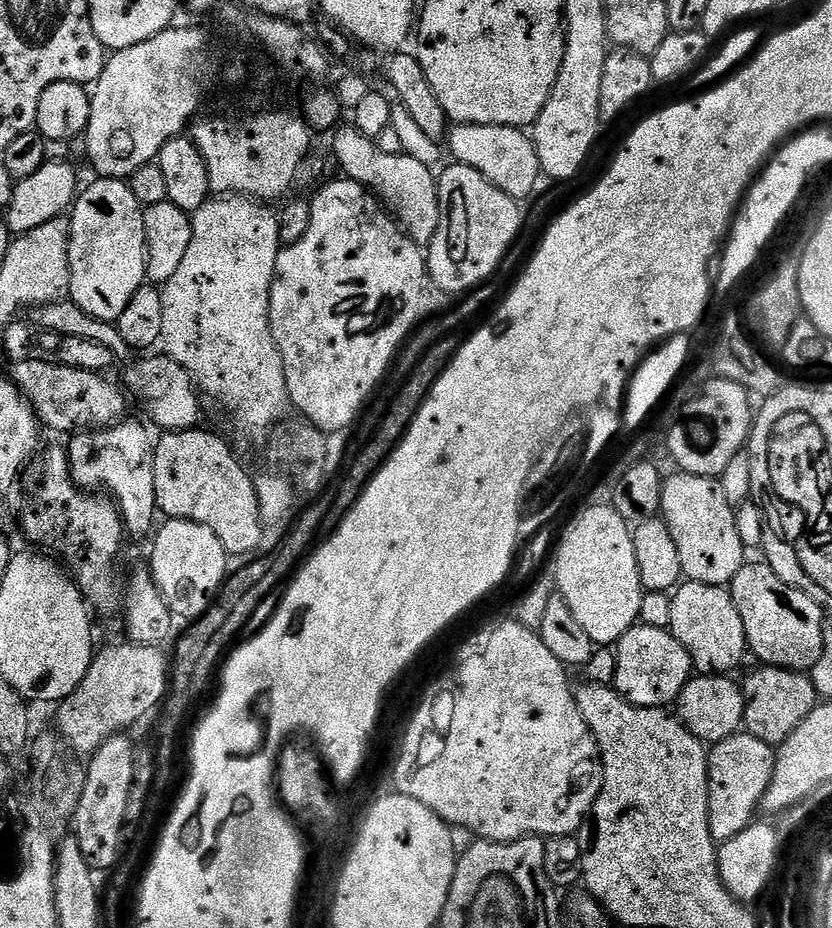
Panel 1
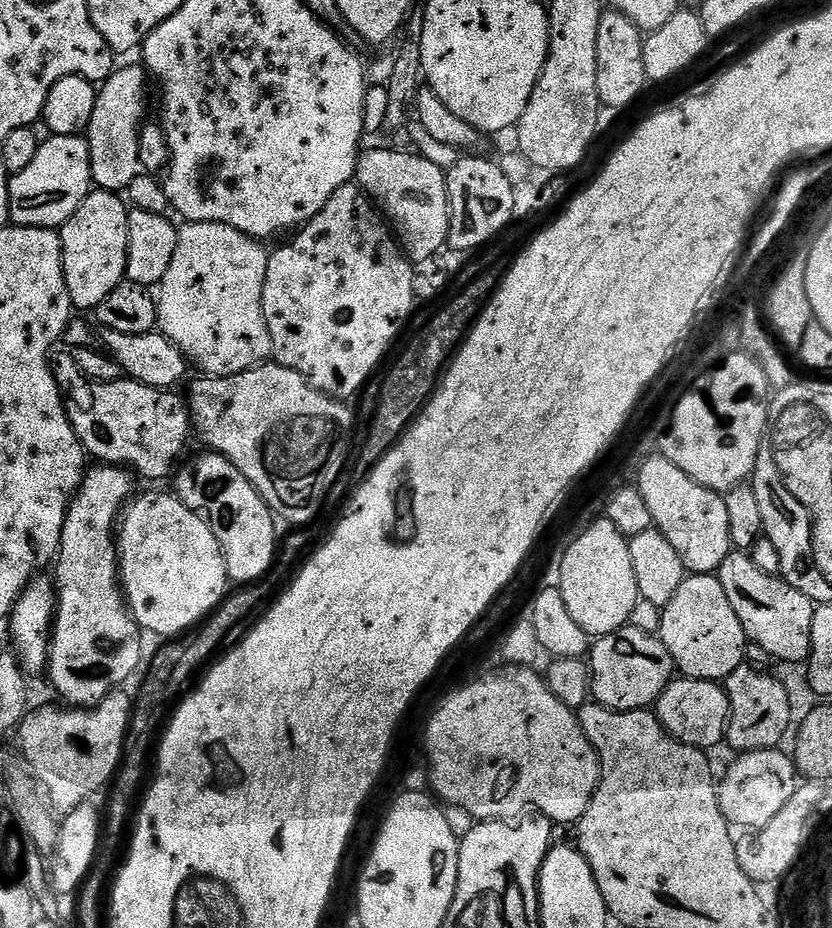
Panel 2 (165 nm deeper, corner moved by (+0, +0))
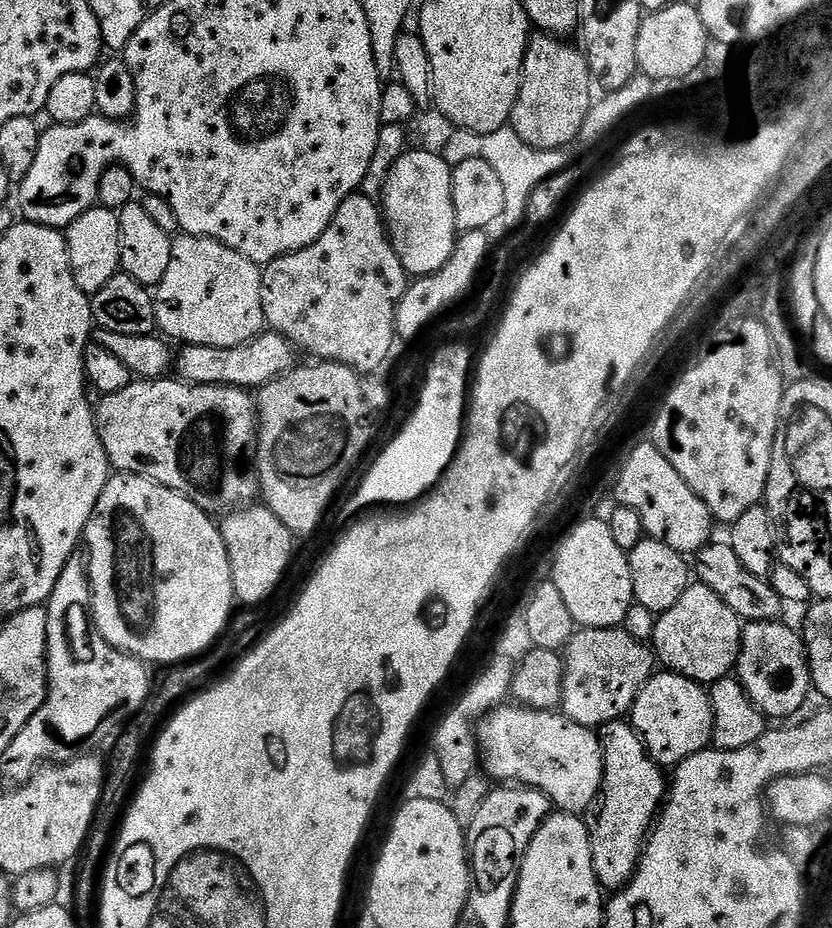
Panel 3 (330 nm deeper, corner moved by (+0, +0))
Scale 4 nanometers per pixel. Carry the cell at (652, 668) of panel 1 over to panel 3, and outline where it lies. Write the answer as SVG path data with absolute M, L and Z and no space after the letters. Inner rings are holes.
M623 627L618 628L580 628L563 649L564 695L563 715L581 724L583 728L599 730L612 720L627 717L632 704L638 698L642 686L654 675L654 656L647 643L635 640Z

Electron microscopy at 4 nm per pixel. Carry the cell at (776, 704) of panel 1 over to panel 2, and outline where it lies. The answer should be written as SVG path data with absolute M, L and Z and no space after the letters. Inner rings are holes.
M748 662L742 663L726 681L730 702L726 744L736 754L783 745L784 735L792 724L792 696L787 686L778 677L768 672L759 672L756 668L759 667Z

